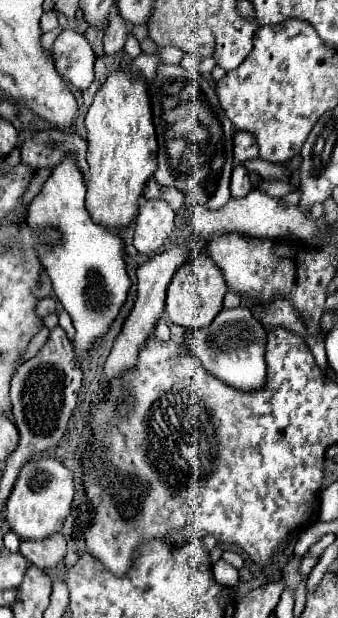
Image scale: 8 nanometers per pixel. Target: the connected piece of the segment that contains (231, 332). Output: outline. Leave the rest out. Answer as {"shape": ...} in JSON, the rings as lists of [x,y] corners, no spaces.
{"shape":[[[234,307],[222,309],[216,319],[204,327],[190,331],[184,351],[200,359],[202,367],[216,377],[218,381],[226,383],[236,391],[260,391],[266,385],[266,327],[254,317],[248,307]]]}

